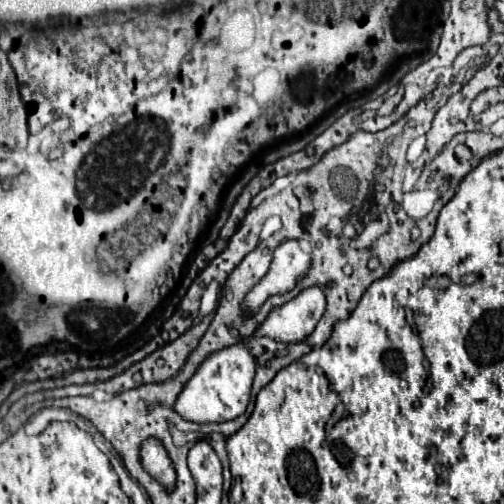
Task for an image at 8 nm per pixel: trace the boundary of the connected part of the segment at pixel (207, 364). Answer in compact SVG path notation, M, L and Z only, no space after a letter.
M246 339L234 345L228 345L220 351L214 351L200 363L196 373L186 381L184 389L180 391L174 403L174 409L186 421L194 421L200 425L236 419L248 407L254 369L256 369L256 363L252 363L252 355L250 355L250 347L246 345Z

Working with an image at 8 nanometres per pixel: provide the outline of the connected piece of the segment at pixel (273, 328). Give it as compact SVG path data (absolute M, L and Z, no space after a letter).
M306 287L288 303L274 307L256 335L266 335L284 343L304 341L326 309L326 295L320 287Z

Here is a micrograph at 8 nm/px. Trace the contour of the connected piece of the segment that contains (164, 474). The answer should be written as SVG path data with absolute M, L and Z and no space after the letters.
M148 439L142 443L142 465L146 467L146 471L156 477L168 491L174 487L174 479L176 479L176 473L174 473L174 467L168 459L168 453L166 449L160 445L160 441L156 439Z

